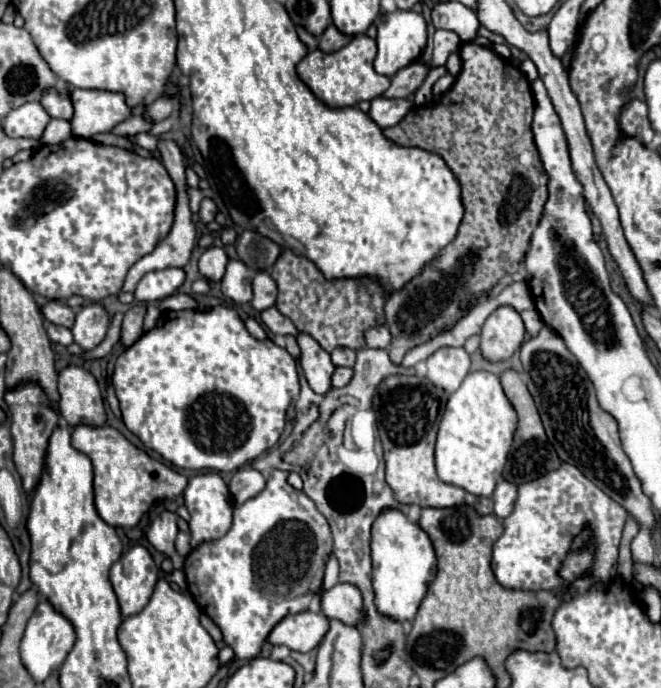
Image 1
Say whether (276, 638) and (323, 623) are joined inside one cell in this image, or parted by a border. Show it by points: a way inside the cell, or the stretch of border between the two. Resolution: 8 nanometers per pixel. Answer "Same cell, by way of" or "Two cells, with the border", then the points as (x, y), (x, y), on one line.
Same cell, by way of (318, 628)

